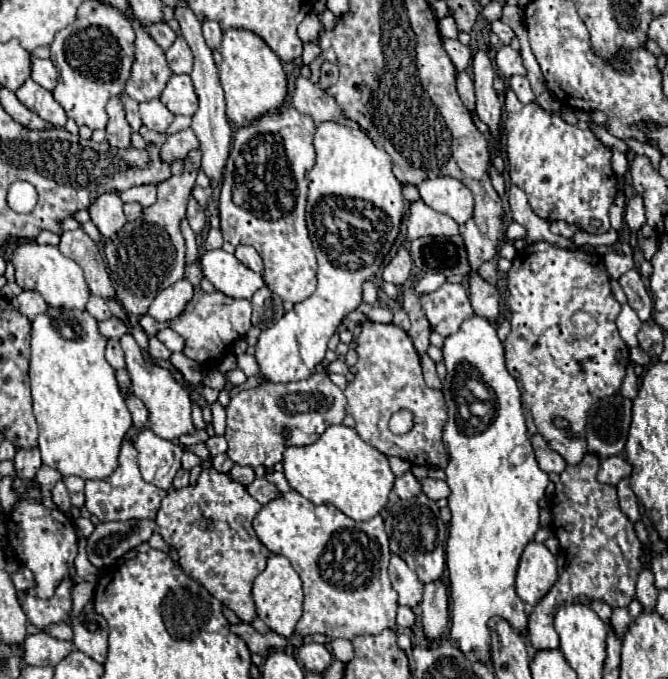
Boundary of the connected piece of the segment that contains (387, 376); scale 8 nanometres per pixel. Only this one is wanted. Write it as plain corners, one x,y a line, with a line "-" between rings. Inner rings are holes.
365,322
363,332
357,336
355,350
357,350
357,364
355,364
357,372
355,372
355,378
351,382
347,382
345,398
347,398
347,414
351,414
355,418
355,430
361,436
361,440
365,440
369,446
379,450
381,454
397,456
397,458
409,462
411,466
427,466
427,468
445,470
445,466
449,462
449,456
441,442
441,430
443,430
443,424
447,418
445,400
443,400
441,390
433,390
433,388
425,386
423,374
421,374
421,364
419,364
419,354
415,350
409,334
395,324
-
399,410
409,410
415,416
413,428
403,436
395,436
389,430
389,418

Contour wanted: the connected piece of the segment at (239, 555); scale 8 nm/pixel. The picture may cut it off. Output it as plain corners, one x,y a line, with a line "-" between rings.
207,468
195,484
175,490
171,488
161,500
157,512
159,534
179,552
179,564
191,578
199,580
215,598
231,608
243,622
253,622
255,604
251,596
253,580
265,570
269,550
261,544
253,530
253,518
261,512
261,504
247,488
231,478
231,474

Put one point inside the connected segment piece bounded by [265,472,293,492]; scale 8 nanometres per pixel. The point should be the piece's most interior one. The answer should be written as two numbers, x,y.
277,478

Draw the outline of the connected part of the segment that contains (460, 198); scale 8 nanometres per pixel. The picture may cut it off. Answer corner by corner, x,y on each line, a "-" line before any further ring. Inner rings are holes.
455,178
425,180
419,186
419,194
429,208
451,216
461,226
473,214
473,196
467,186
457,182

